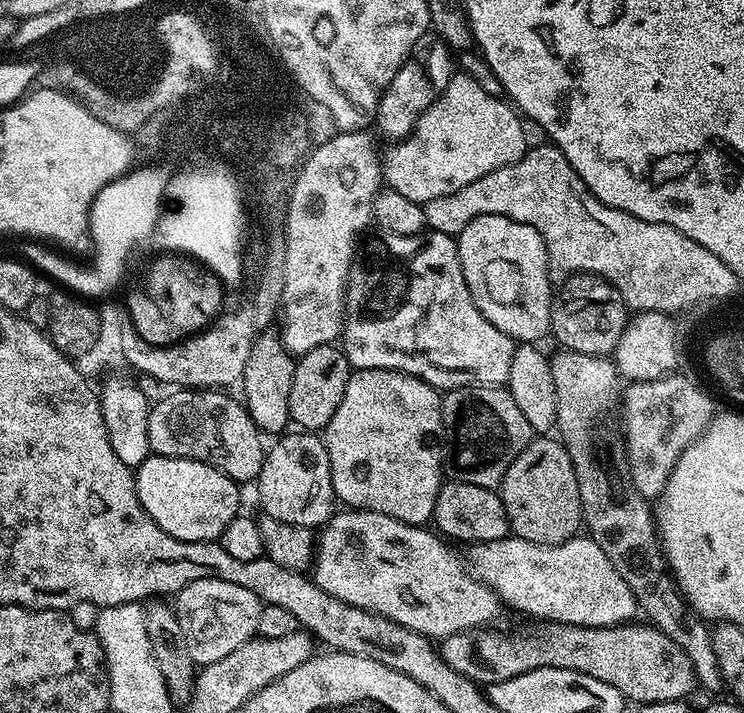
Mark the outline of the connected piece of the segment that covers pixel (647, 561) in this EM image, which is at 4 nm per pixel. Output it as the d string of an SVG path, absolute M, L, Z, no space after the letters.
M559 349L560 352L552 354L549 359L551 366L551 376L554 378L556 390L556 427L559 439L570 454L571 462L575 470L575 478L578 481L579 504L581 521L589 537L598 542L606 556L612 560L619 570L620 580L626 582L627 588L634 594L637 611L653 627L666 634L679 648L687 654L688 660L692 664L692 671L696 675L697 683L702 689L716 690L723 687L723 680L720 668L717 666L717 656L714 654L711 629L700 619L697 614L688 612L686 602L679 589L675 587L669 574L667 561L662 553L662 544L659 539L658 524L654 510L652 512L651 501L644 495L628 486L622 494L622 498L614 506L612 496L612 484L605 470L595 462L596 450L594 448L594 438L596 436L596 424L617 404L620 400L620 389L622 380L609 357L584 355L578 351Z

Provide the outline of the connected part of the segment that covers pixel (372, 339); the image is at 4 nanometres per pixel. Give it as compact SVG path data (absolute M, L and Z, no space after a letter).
M429 231L425 236L393 236L388 234L383 238L385 239L384 244L380 244L376 248L376 261L373 262L372 269L369 272L362 273L361 276L359 274L353 275L346 293L346 340L349 340L346 355L353 369L385 368L395 372L405 372L411 376L417 376L420 380L425 380L427 384L432 385L437 390L445 390L444 388L455 390L469 386L507 385L511 366L514 362L514 354L518 347L517 341L502 330L498 330L498 326L494 326L481 314L480 308L474 302L472 292L468 288L464 270L460 265L460 250L457 241L451 236L434 231Z

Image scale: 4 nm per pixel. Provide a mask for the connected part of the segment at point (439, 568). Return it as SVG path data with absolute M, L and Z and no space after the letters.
M337 511L332 519L323 525L318 536L318 547L314 552L316 584L350 606L376 612L429 638L450 638L470 628L491 625L491 620L499 618L502 607L497 591L490 583L471 576L463 558L451 548L453 545L435 531L432 533L427 532L428 530L427 527L418 524L395 520L381 512Z

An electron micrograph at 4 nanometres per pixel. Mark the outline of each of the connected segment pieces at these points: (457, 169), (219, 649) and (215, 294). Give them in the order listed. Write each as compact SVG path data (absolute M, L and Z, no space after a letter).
M463 74L453 75L444 93L420 115L415 130L403 140L391 145L392 153L386 156L384 168L387 187L410 198L410 202L423 205L434 198L454 194L462 190L462 186L470 186L470 182L518 162L530 144L524 137L524 128L519 119L521 120L521 117L511 103L505 102L499 96L486 94L486 90L482 90L482 86L474 82L474 78Z
M198 578L198 582L190 582L190 586L174 596L176 621L182 626L182 634L186 634L190 658L194 658L198 666L218 662L218 658L226 658L226 654L253 639L260 630L261 609L259 596L218 578Z
M175 252L154 259L140 284L124 300L134 331L148 344L168 347L209 327L223 311L224 284L196 260Z

